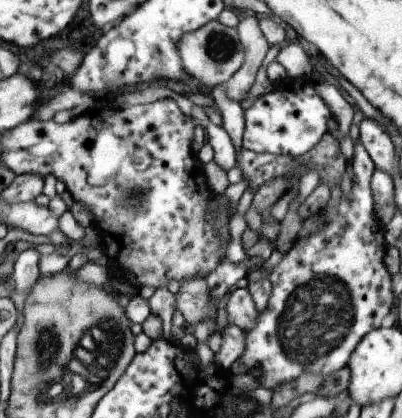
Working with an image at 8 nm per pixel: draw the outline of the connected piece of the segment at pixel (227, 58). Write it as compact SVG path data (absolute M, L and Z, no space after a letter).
M212 20L203 24L201 28L183 34L174 46L179 54L179 60L183 64L183 70L199 80L199 83L207 86L219 86L227 82L243 64L243 46L239 42L236 28L227 27L221 22Z

